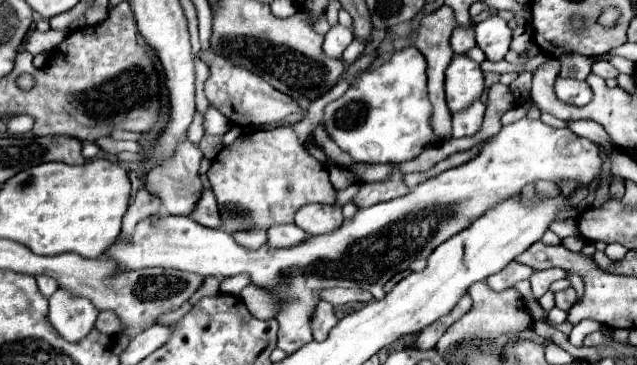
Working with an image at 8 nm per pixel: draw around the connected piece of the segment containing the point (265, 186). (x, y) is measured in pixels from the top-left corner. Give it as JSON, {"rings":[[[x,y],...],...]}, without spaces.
{"rings":[[[276,127],[270,131],[252,131],[240,135],[232,145],[224,147],[216,157],[208,171],[208,181],[218,201],[222,227],[226,233],[236,233],[240,229],[270,229],[274,225],[294,223],[294,215],[300,207],[318,201],[336,201],[336,191],[328,179],[326,167],[316,161],[306,147],[298,141],[292,129]]]}

